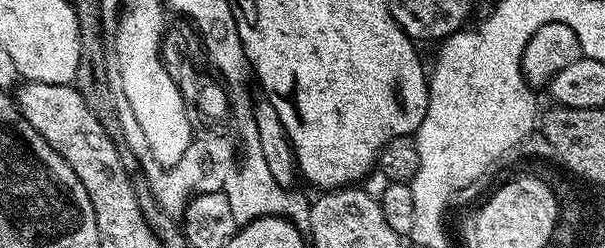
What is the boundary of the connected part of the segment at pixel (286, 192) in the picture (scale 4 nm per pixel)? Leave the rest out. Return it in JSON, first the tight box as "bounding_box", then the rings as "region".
{"bounding_box":[212,129,310,227],"region":[[[248,129],[248,140],[242,143],[243,155],[239,158],[239,169],[232,173],[224,173],[224,169],[216,169],[216,177],[212,177],[212,183],[220,187],[220,177],[228,177],[222,191],[230,199],[230,211],[234,211],[234,219],[237,226],[243,227],[250,221],[257,221],[260,217],[284,217],[297,227],[307,226],[310,219],[310,201],[302,194],[296,193],[295,188],[282,187],[270,175],[270,167],[266,167],[266,161],[260,161],[260,153],[256,153],[256,140],[258,131]]]}

